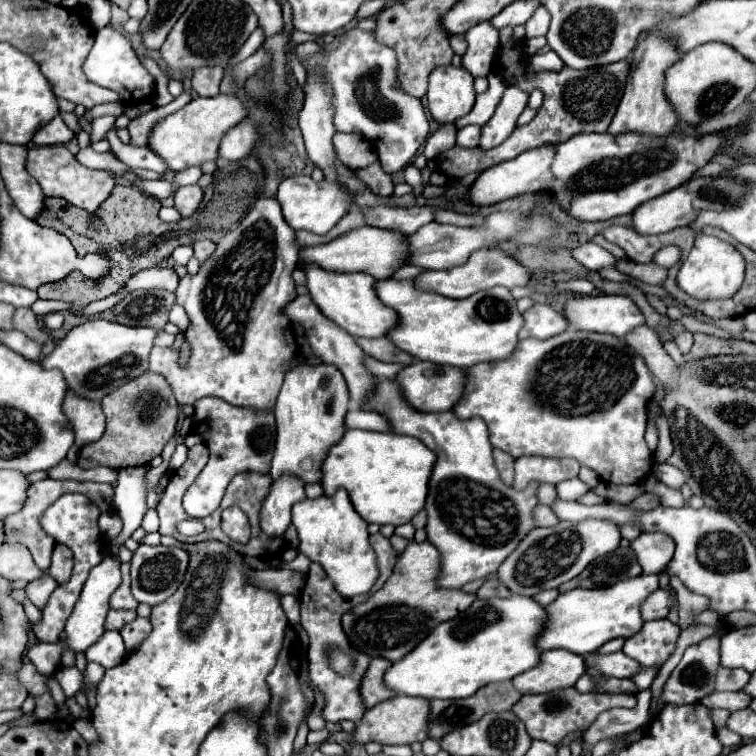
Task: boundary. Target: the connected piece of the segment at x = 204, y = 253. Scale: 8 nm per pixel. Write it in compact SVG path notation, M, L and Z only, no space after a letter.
M196 240L196 242L192 242L192 246L194 246L194 256L204 262L214 252L216 244L210 240Z

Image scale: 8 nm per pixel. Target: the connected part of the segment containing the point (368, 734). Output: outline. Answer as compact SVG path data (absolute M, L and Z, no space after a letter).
M394 696L370 708L362 716L362 720L356 722L356 730L352 736L356 744L368 744L368 742L414 744L426 740L426 730L428 730L428 700L412 698L412 696Z

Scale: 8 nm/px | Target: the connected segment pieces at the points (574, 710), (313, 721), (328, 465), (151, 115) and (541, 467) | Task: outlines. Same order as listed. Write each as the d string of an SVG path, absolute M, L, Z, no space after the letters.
M574 686L564 688L560 692L546 692L534 696L522 696L514 706L512 712L526 724L526 730L536 740L548 740L550 744L560 744L568 734L576 730L586 730L600 712L610 708L634 708L636 696L634 694L602 694L602 692L578 692Z
M314 688L314 696L315 696L315 705L311 714L308 717L307 723L308 727L312 731L318 731L325 727L326 722L321 716L322 708L324 707L325 700L322 692L318 692L316 688Z
M348 430L344 438L330 448L328 458L322 464L322 486L328 496L338 488L346 488L352 506L366 522L400 526L410 522L416 512L424 508L434 464L436 454L412 436Z
M182 92L182 94L180 94L178 98L174 98L170 104L166 104L166 106L156 106L156 108L152 108L150 112L146 112L146 114L138 116L136 120L132 120L132 122L128 124L128 132L130 132L130 136L132 136L130 144L146 146L146 144L148 144L148 142L146 142L146 140L148 140L148 132L150 132L152 124L158 122L160 118L164 118L164 116L180 110L180 108L186 106L190 100L192 100L192 96L190 96L188 92Z
M520 456L516 460L514 488L522 490L528 482L548 482L558 484L562 480L574 478L580 470L580 464L572 458L542 458L542 456Z

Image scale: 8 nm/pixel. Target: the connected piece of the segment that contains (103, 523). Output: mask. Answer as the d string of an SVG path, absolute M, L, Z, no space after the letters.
M108 512L108 514L102 514L102 516L100 516L98 526L100 526L100 532L102 532L104 536L112 538L112 536L116 536L116 534L120 532L122 520L120 520L120 516L116 516L114 512Z

